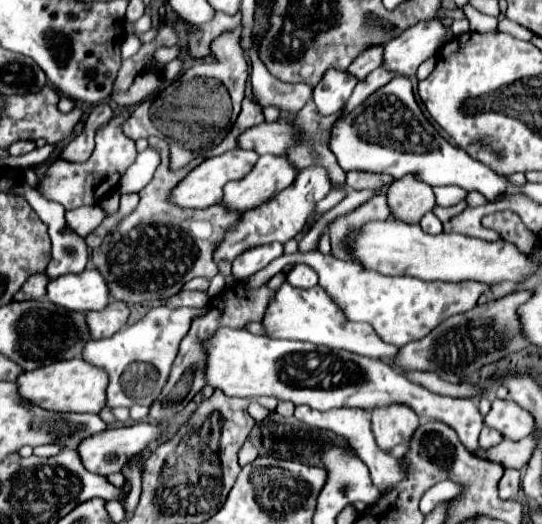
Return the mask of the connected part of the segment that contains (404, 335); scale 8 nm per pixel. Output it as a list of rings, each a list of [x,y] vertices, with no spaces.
[[[317,250],[307,252],[307,254],[303,254],[303,252],[283,254],[243,282],[249,288],[263,286],[277,272],[281,272],[285,266],[295,264],[295,262],[313,266],[313,270],[319,274],[321,288],[325,288],[325,292],[331,296],[331,300],[343,310],[343,314],[349,320],[369,322],[383,342],[395,344],[395,346],[403,346],[407,342],[427,336],[437,324],[441,324],[443,318],[471,310],[477,304],[477,298],[491,290],[489,284],[481,284],[475,280],[443,284],[443,282],[423,282],[423,280],[411,278],[411,276],[383,276],[383,274],[367,270],[355,262],[339,260],[333,254],[321,254]]]

